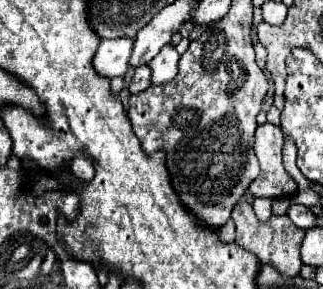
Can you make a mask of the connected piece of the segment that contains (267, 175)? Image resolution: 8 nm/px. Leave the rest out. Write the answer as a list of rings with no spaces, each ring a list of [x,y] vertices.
[[[270,122],[258,126],[254,150],[260,160],[260,176],[252,180],[250,194],[254,198],[290,198],[296,192],[296,182],[282,166],[282,130]]]

